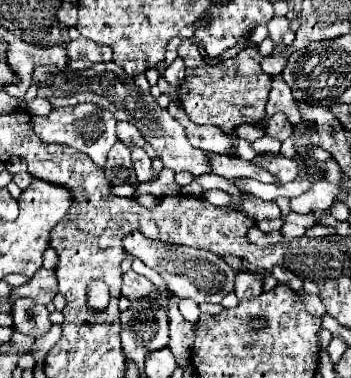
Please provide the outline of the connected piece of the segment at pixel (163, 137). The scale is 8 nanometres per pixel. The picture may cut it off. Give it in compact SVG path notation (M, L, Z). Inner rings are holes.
M98 63L90 69L70 69L70 67L36 67L32 73L32 81L38 87L38 97L52 103L52 107L66 107L78 103L92 103L108 109L118 121L132 123L140 129L144 139L154 147L156 155L162 159L164 167L172 171L190 171L192 175L202 175L210 171L206 155L188 143L184 127L166 111L160 109L156 99L148 93L140 93L134 79L124 73L124 69L110 63Z

